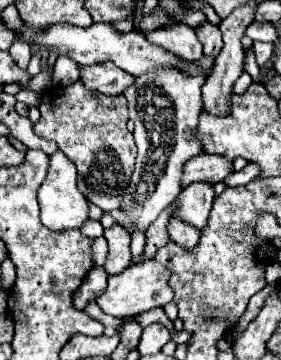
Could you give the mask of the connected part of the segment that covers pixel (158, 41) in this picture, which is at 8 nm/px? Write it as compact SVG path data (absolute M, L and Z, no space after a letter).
M171 24L171 26L159 26L155 30L143 32L147 42L177 54L183 60L199 60L203 56L203 50L199 46L199 40L195 38L195 32L187 24Z

